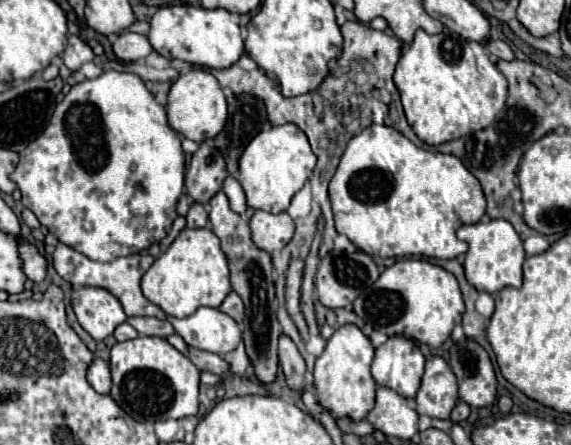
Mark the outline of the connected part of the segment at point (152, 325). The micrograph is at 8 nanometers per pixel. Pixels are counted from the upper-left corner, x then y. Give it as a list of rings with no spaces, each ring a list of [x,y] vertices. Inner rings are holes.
[[[129,318],[127,320],[139,336],[171,336],[173,326],[167,320],[157,320],[157,318]]]

